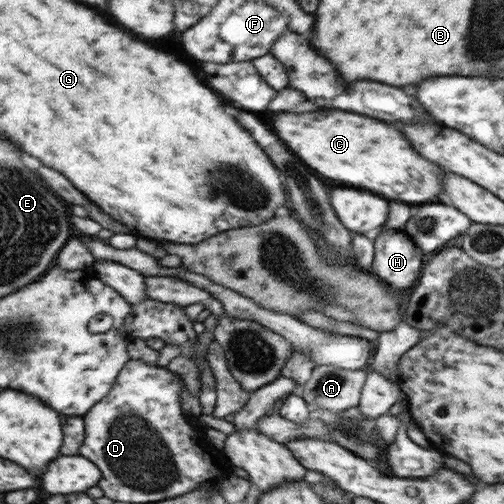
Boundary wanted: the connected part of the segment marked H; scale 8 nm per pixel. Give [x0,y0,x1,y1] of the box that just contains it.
[370,232,423,290]

